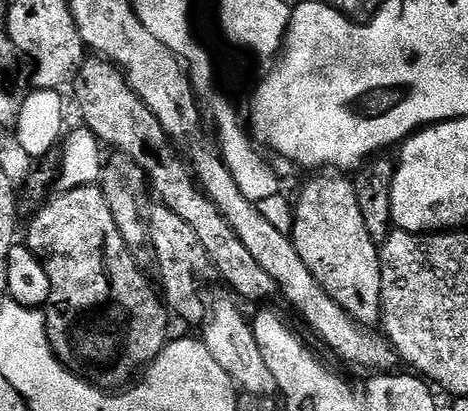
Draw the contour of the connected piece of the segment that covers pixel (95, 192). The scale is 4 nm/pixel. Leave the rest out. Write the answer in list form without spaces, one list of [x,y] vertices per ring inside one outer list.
[[[99,185],[53,193],[36,212],[28,226],[26,245],[46,268],[46,276],[50,276],[50,300],[42,313],[52,351],[67,370],[79,374],[93,386],[109,392],[119,391],[127,387],[168,345],[170,311],[157,287],[155,290],[151,280],[140,271],[137,255],[122,238]]]

